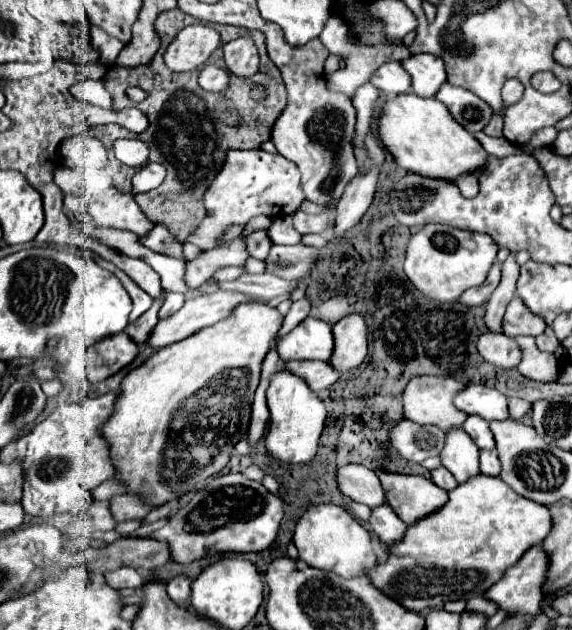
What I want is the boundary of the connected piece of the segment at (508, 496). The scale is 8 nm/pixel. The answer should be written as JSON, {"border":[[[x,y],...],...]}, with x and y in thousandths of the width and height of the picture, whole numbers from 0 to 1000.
{"border":[[[834,754],[799,770],[799,776],[785,779],[785,795],[774,808],[747,817],[729,833],[719,833],[705,859],[680,871],[680,887],[673,894],[663,894],[656,903],[645,903],[642,913],[659,935],[698,954],[715,970],[760,967],[774,963],[774,957],[781,954],[816,954],[823,948],[841,948],[858,929],[865,929],[865,922],[879,916],[879,910],[893,897],[900,897],[914,884],[921,871],[946,865],[963,840],[967,824],[953,802],[907,789],[907,783],[879,767],[876,757]]]}

